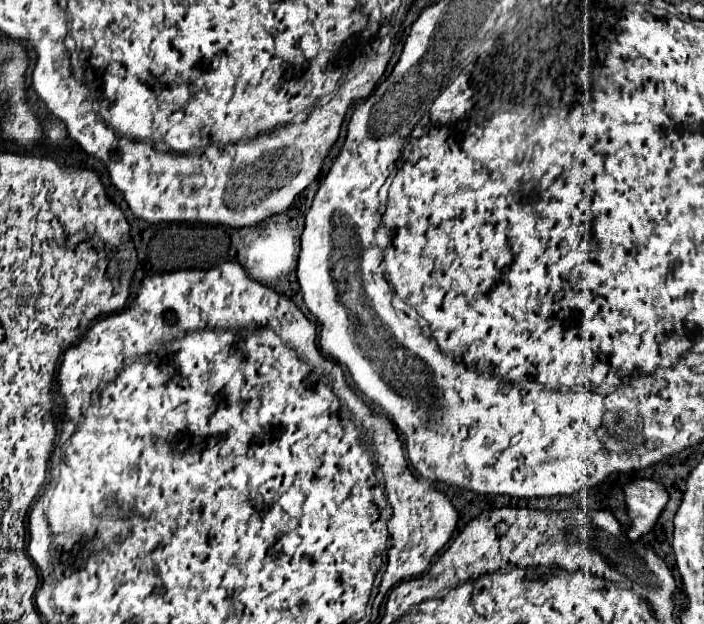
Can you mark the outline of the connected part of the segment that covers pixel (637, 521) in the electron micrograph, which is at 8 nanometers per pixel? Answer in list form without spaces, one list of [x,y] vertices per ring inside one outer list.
[[[635,480],[625,486],[625,502],[629,508],[631,526],[627,528],[627,536],[637,540],[639,536],[647,534],[653,524],[657,522],[659,514],[663,512],[669,500],[667,490],[651,480]]]

